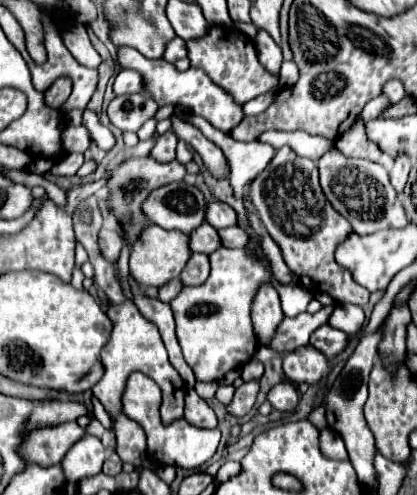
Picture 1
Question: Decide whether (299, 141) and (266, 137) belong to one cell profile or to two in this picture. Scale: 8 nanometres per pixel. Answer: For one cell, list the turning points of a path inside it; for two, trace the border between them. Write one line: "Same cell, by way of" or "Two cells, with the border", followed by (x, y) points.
Same cell, by way of (267, 136)

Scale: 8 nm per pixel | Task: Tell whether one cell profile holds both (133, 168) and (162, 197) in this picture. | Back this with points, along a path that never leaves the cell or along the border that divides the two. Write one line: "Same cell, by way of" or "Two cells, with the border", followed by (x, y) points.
Two cells, with the border (146, 223), (147, 217), (140, 209), (144, 199), (147, 199), (148, 195), (158, 187), (163, 187), (168, 183), (183, 181)

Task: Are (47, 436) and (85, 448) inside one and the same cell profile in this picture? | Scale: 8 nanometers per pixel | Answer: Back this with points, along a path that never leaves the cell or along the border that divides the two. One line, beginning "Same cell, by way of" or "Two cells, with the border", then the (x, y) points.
Two cells, with the border (61, 464), (62, 459), (70, 450), (70, 447), (72, 447), (72, 445), (74, 445), (76, 441), (79, 441), (85, 435), (85, 432)

